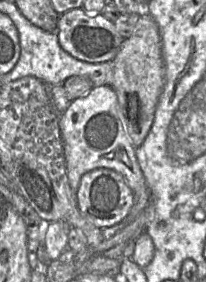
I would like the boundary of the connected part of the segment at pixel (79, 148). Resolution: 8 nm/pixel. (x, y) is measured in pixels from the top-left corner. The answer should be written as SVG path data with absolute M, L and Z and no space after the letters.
M96 86L85 96L73 100L67 110L60 114L59 126L64 147L67 176L71 189L77 194L82 176L98 168L112 169L120 173L133 192L147 186L145 177L136 158L133 146L125 126L125 118L118 102L115 90L111 86Z

